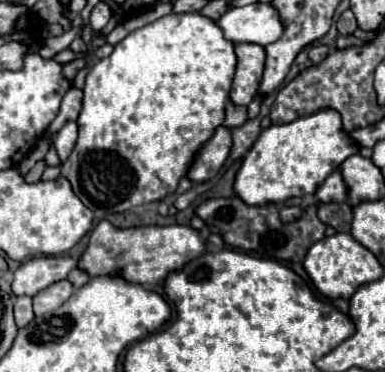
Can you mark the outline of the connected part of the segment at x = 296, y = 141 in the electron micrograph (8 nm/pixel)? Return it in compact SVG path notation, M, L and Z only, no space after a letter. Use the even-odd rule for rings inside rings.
M332 108L328 110L320 110L312 116L302 116L296 118L290 124L280 124L280 126L270 126L266 128L258 140L254 142L254 146L248 150L248 154L242 160L242 166L236 174L236 182L234 182L234 190L236 194L246 202L246 204L280 204L288 198L300 198L306 194L314 194L318 190L318 186L326 180L328 174L332 174L334 170L340 168L340 164L352 156L358 154L360 146L352 140L352 136L344 130L340 114Z

